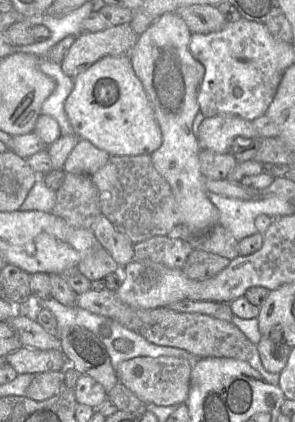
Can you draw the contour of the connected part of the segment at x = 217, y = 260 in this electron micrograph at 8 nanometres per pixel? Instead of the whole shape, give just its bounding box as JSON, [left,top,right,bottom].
[182,249,229,280]

